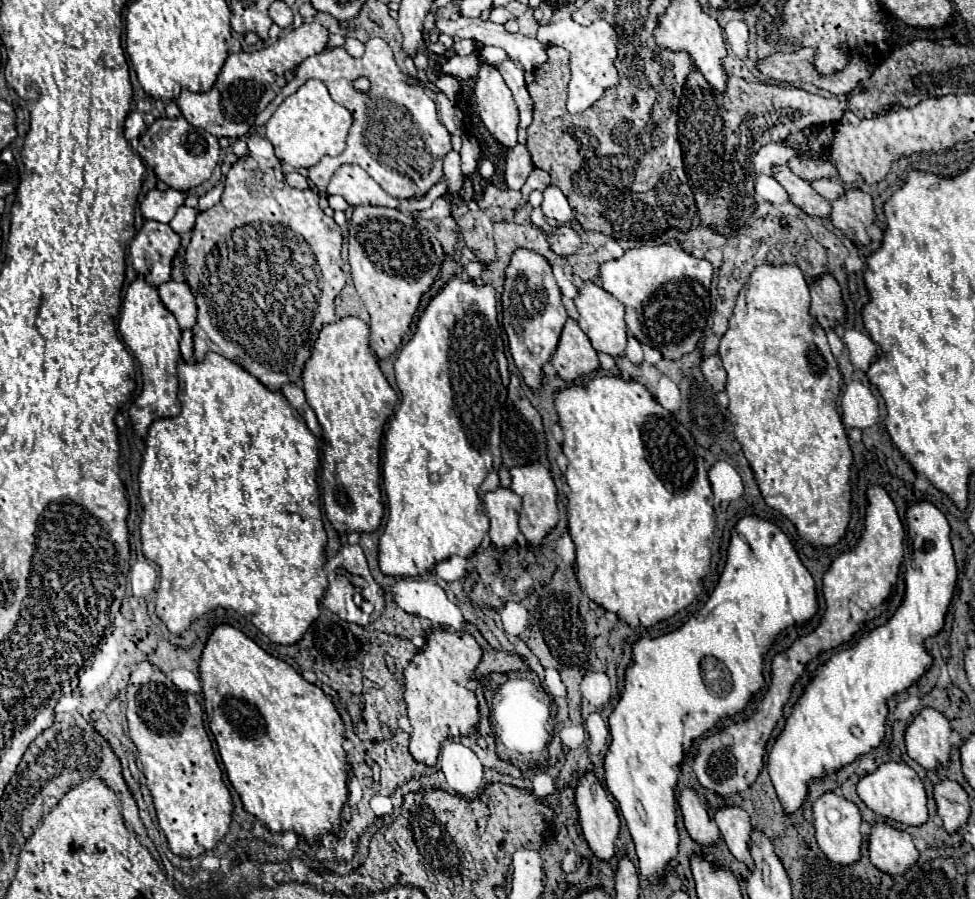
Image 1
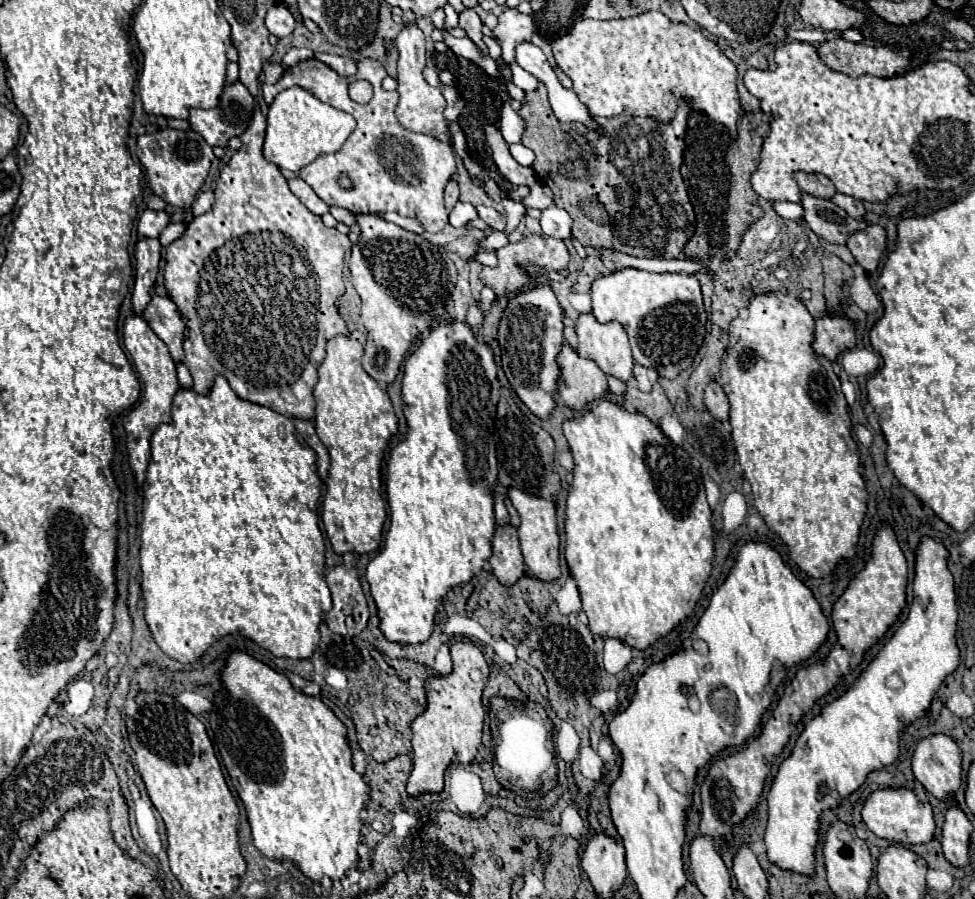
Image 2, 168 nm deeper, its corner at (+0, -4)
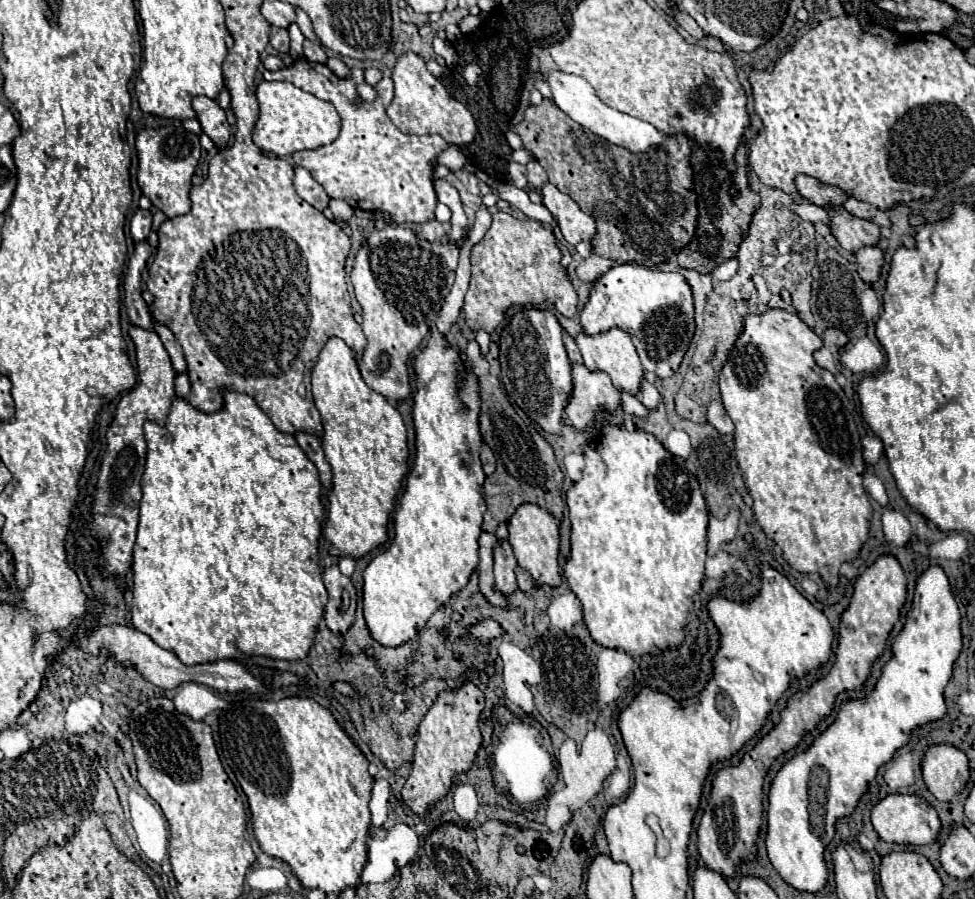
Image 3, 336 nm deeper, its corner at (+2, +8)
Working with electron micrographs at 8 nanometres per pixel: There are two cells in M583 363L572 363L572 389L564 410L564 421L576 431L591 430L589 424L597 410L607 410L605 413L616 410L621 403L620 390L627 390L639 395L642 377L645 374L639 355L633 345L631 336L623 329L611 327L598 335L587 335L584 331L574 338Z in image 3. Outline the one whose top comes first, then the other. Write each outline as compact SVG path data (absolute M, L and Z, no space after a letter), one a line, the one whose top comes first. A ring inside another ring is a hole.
M611 327L598 335L587 335L581 331L574 340L586 368L591 371L605 372L611 378L611 383L614 384L615 388L639 395L642 377L645 373L631 336L627 335L627 332L618 327Z
M572 363L572 389L564 410L564 421L576 431L591 430L589 424L597 410L616 410L621 403L620 389L615 388L605 372L591 371L584 363Z

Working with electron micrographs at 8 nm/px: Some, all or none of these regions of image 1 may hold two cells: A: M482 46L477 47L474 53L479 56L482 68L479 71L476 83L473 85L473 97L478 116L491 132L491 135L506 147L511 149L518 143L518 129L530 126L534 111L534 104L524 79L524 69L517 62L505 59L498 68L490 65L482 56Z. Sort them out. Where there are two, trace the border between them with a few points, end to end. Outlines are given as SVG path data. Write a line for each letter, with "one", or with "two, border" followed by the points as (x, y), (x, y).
A: two, border (497, 68), (504, 83), (512, 93), (518, 108), (519, 128)

